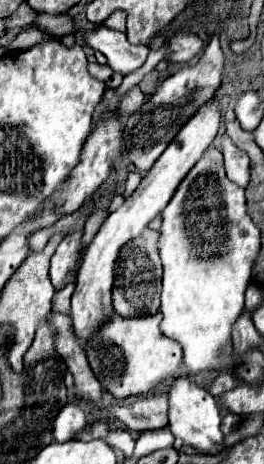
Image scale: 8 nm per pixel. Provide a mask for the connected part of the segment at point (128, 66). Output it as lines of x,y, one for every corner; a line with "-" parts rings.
96,26
92,32
86,32
86,44
100,50
108,58
108,66
122,76
138,70
150,52
148,46
130,44
124,32
108,30
104,26

